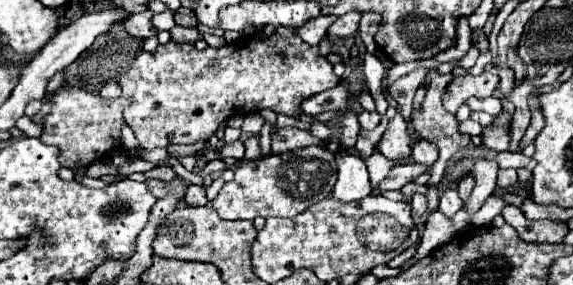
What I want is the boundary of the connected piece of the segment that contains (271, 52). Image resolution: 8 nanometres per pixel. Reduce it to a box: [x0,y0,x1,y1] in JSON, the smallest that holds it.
[118,26,340,148]

